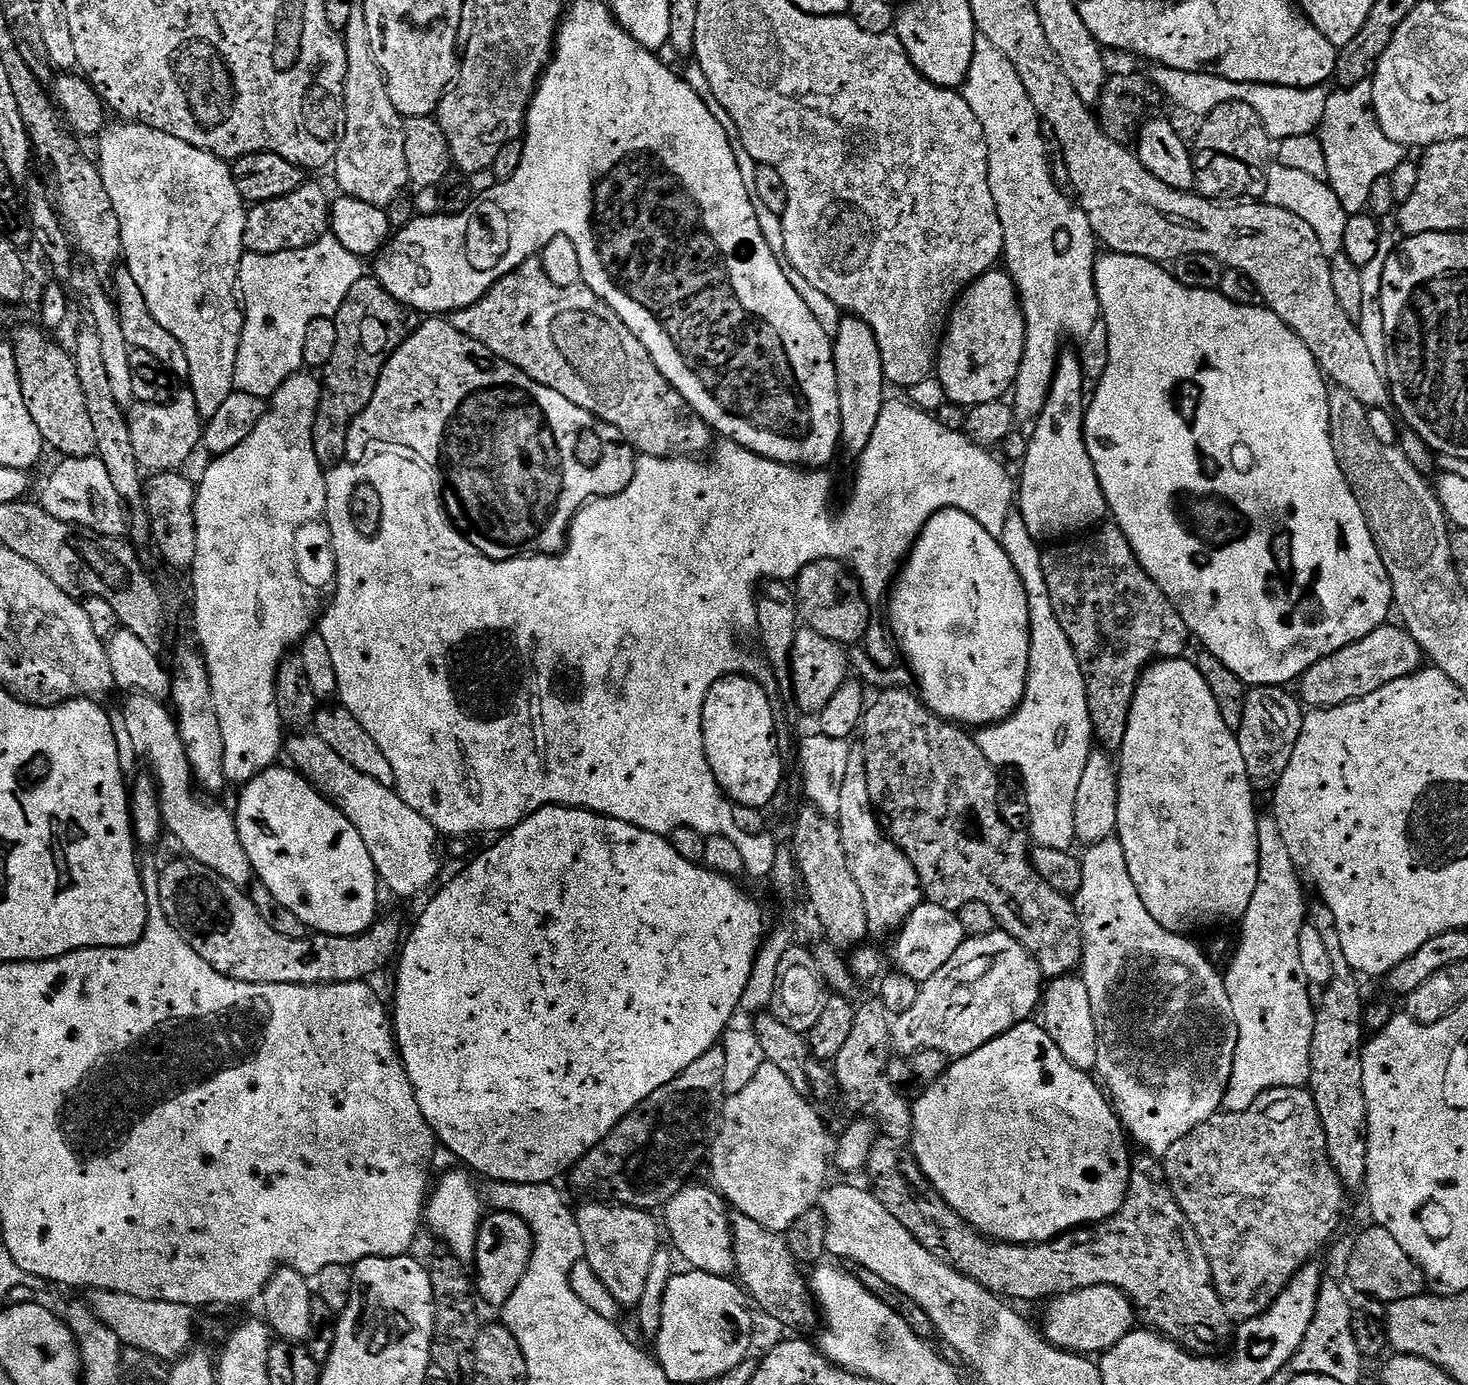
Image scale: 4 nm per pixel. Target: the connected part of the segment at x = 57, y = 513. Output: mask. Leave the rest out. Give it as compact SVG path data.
M100 457L64 458L59 462L61 464L49 474L44 484L44 493L38 497L40 507L67 524L77 524L103 536L123 537L126 532L126 505L118 490L114 490L110 473L106 466L102 466Z

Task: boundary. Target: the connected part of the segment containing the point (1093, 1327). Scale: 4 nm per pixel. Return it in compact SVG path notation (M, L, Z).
M1090 1286L1086 1290L1055 1297L1049 1304L1052 1305L1044 1316L1042 1335L1053 1348L1062 1348L1065 1352L1103 1354L1122 1342L1138 1320L1127 1294L1114 1286Z

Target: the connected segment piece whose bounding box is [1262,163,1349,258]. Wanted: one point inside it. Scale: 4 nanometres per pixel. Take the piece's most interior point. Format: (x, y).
(1314, 201)

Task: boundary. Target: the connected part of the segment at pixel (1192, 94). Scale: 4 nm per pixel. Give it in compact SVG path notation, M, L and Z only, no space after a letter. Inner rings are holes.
M1156 66L1151 69L1150 79L1157 93L1164 96L1172 104L1177 104L1184 112L1192 116L1203 118L1209 116L1218 106L1230 102L1242 102L1262 118L1264 128L1269 137L1283 138L1286 136L1311 136L1319 129L1326 113L1326 102L1329 89L1321 86L1318 88L1287 88L1277 84L1243 84L1242 82L1230 82L1221 76L1214 74L1202 74L1201 72L1187 72Z

